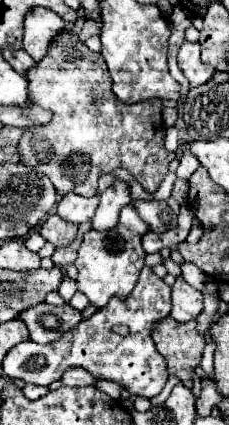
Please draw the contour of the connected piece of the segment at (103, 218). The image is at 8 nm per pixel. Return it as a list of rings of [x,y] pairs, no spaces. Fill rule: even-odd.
[[[116,181],[114,187],[108,187],[100,195],[100,205],[92,219],[92,229],[108,231],[114,225],[118,225],[118,213],[126,203],[130,203],[130,189],[122,181]]]

